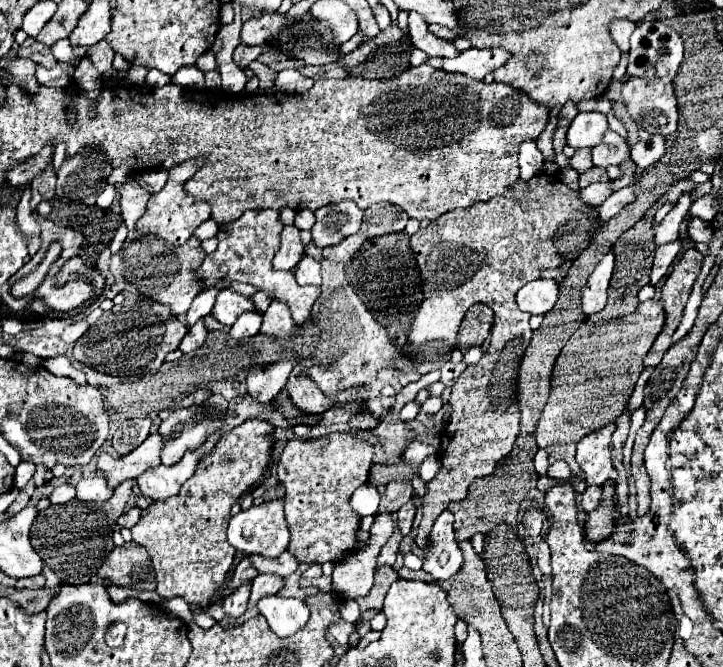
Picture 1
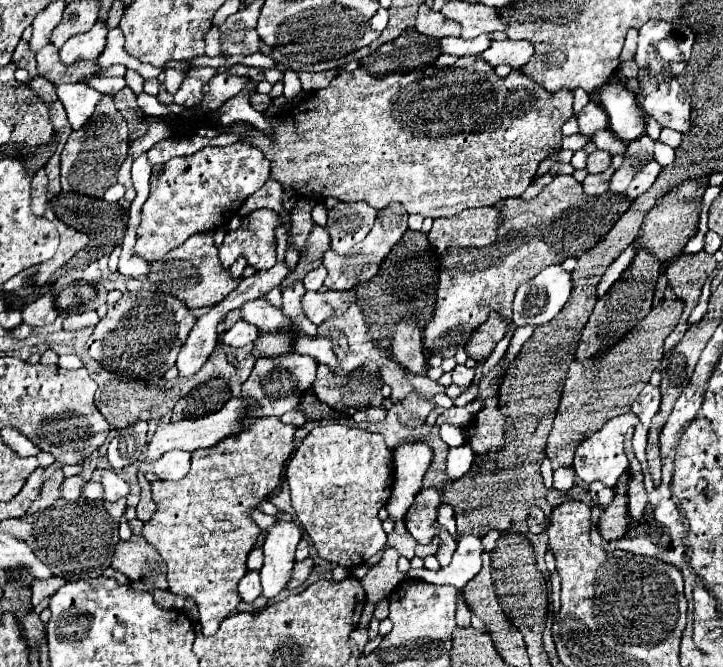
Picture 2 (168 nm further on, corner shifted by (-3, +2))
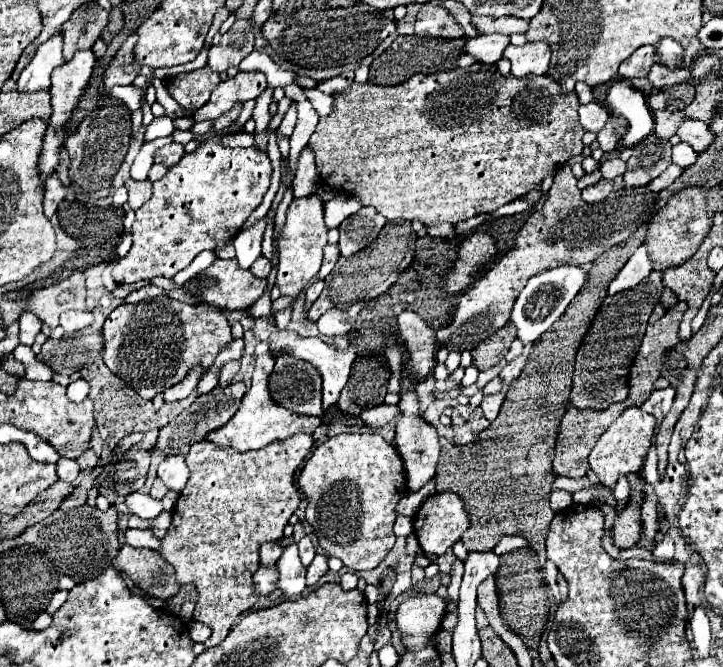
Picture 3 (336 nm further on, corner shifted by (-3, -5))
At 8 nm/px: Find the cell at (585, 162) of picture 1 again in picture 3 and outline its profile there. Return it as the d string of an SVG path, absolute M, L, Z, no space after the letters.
M612 157L612 159L608 159L608 161L604 161L604 163L600 165L600 171L602 171L604 179L614 179L614 177L618 177L618 175L624 175L626 163L624 163L622 159L618 159L618 157Z

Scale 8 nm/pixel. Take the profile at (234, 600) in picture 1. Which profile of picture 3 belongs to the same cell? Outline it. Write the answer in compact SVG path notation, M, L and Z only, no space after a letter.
M260 567L254 573L254 587L262 597L270 595L276 589L276 567Z

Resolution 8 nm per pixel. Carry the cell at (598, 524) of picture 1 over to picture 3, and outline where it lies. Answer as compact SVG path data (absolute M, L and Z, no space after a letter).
M628 479L632 485L632 497L626 509L618 515L612 537L614 545L620 549L630 549L638 543L642 535L642 519L640 519L640 505L644 499L644 479Z

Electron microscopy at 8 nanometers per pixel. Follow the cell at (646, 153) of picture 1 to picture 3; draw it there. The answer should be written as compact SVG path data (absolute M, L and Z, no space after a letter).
M678 143L672 149L672 163L680 167L690 167L692 163L696 163L696 159L698 159L698 153L688 143Z

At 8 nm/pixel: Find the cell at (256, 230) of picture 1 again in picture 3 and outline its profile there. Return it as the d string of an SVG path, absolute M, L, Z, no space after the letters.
M354 303L348 309L338 309L332 307L328 309L318 321L316 327L322 335L336 337L336 335L348 335L358 319L358 313L364 309L364 303Z

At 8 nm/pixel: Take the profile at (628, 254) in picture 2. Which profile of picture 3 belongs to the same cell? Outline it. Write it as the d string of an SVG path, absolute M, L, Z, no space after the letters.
M642 245L630 259L628 263L622 267L622 271L616 275L616 279L610 283L608 287L608 295L616 295L616 293L622 293L626 289L632 289L636 287L640 281L644 281L650 273L652 273L654 265L648 257L648 251L646 247Z

